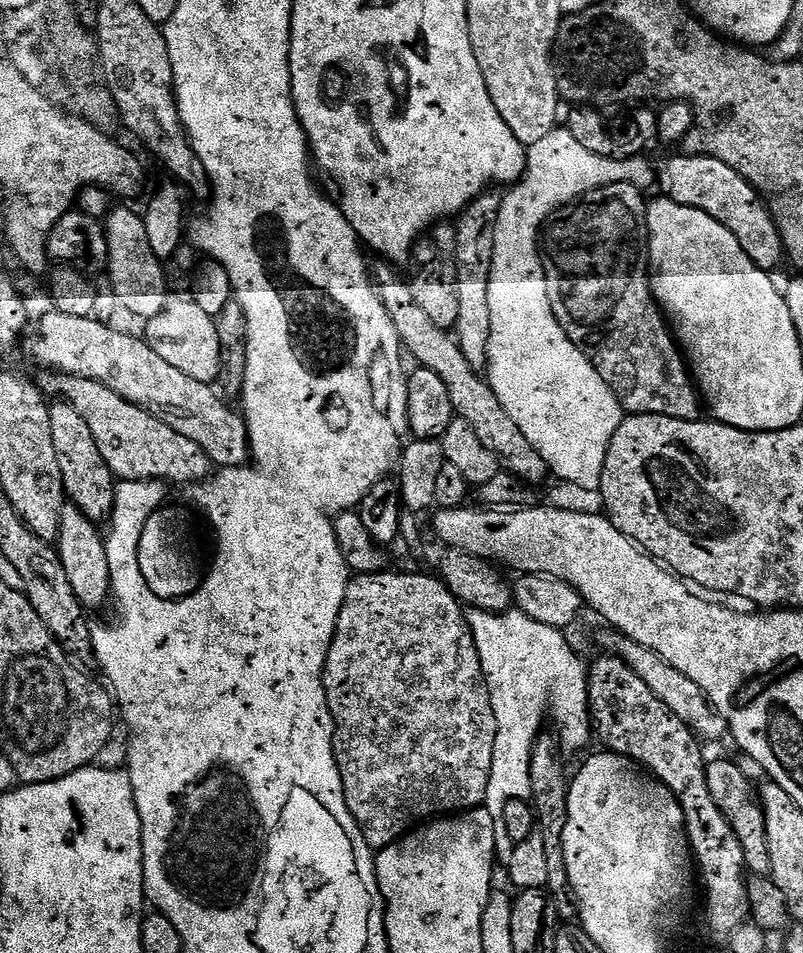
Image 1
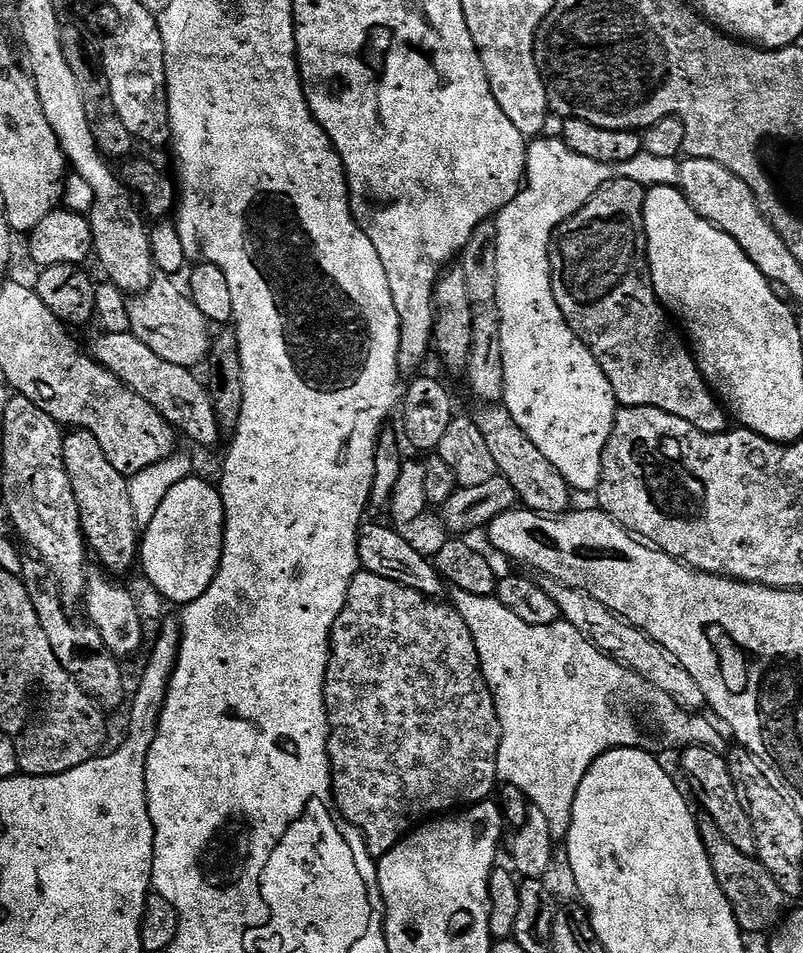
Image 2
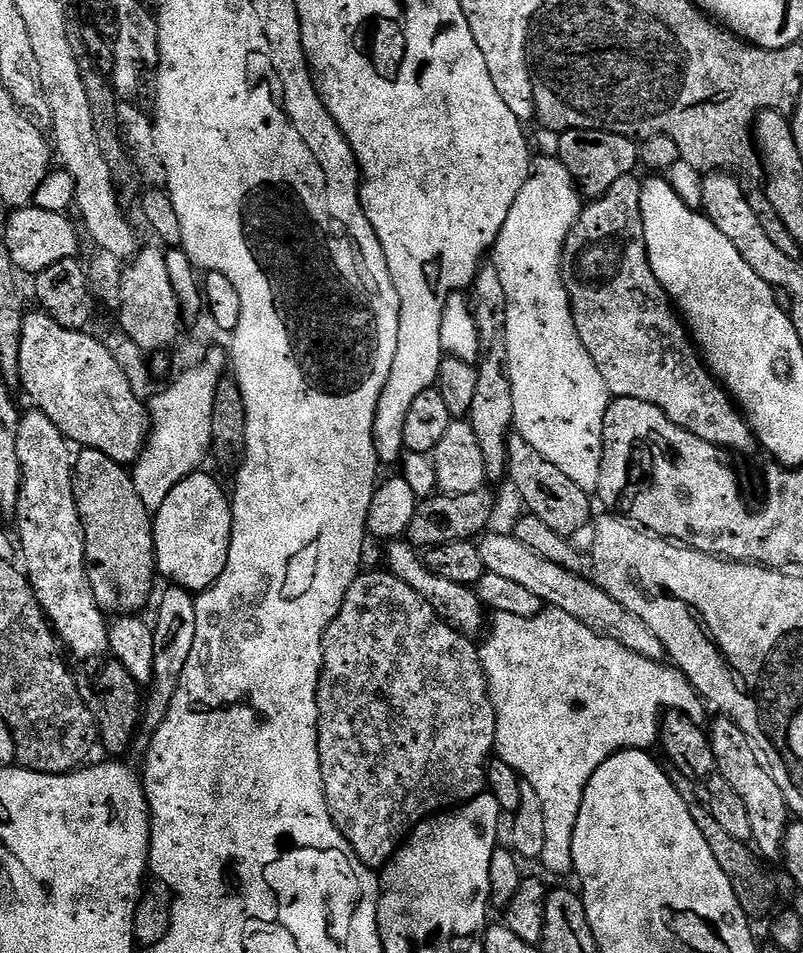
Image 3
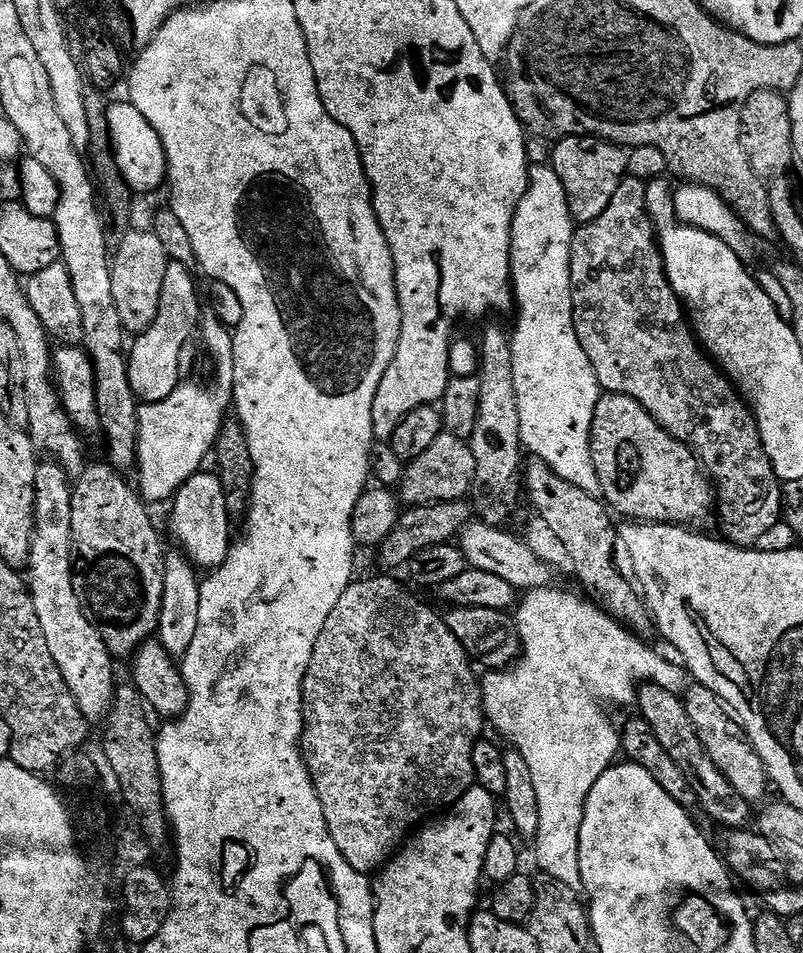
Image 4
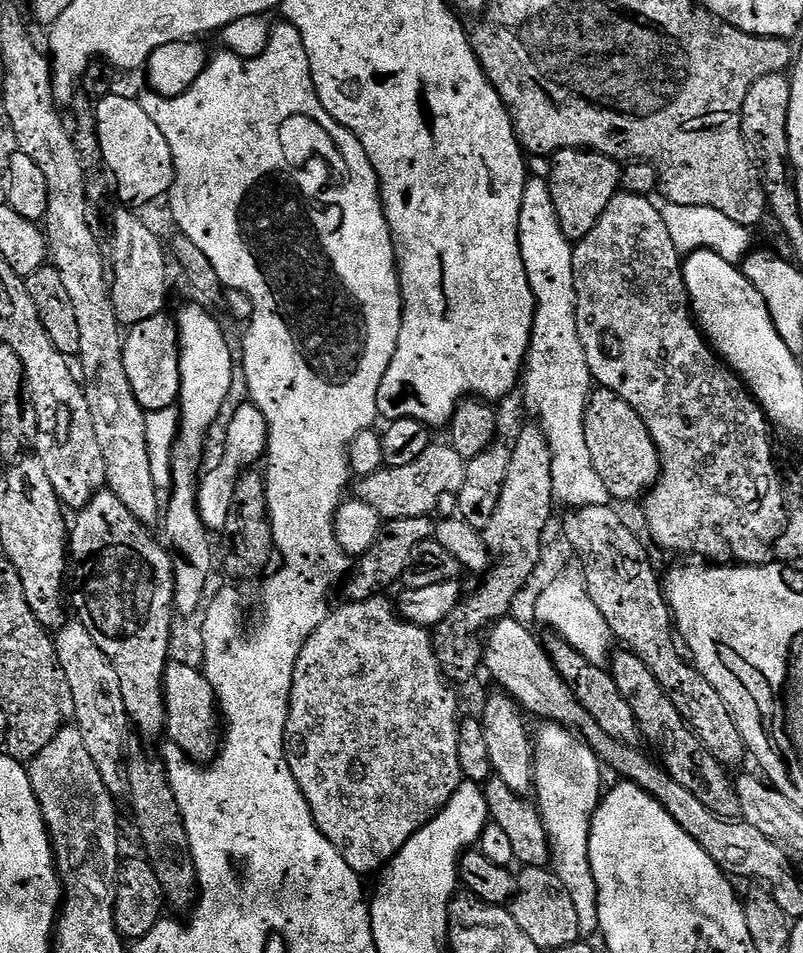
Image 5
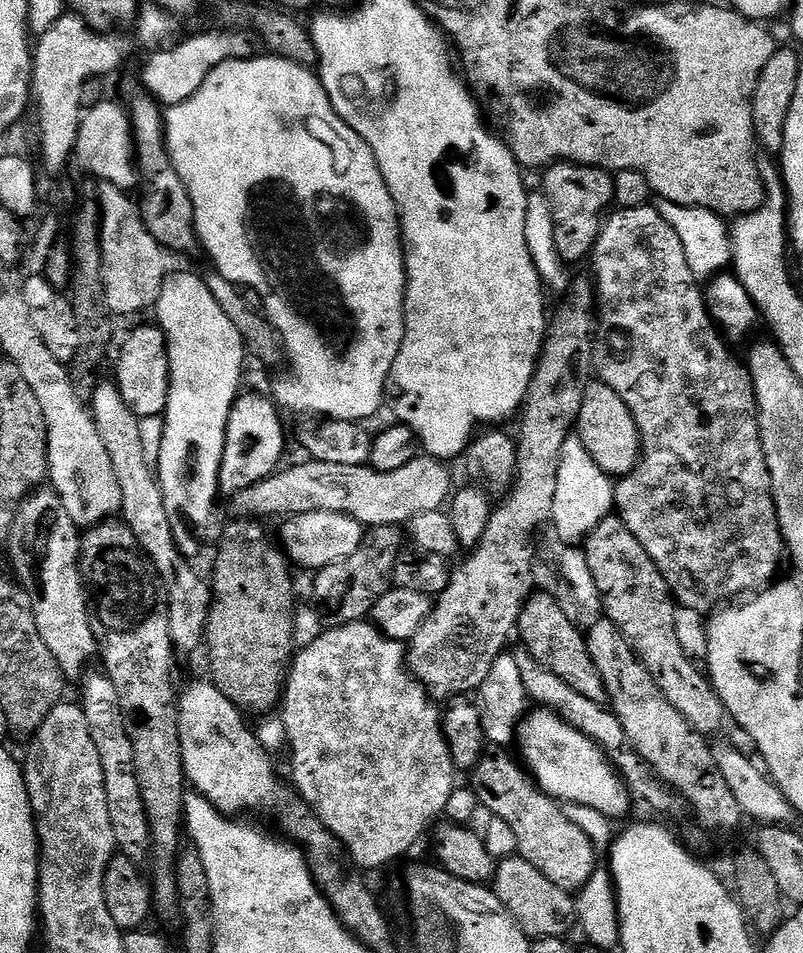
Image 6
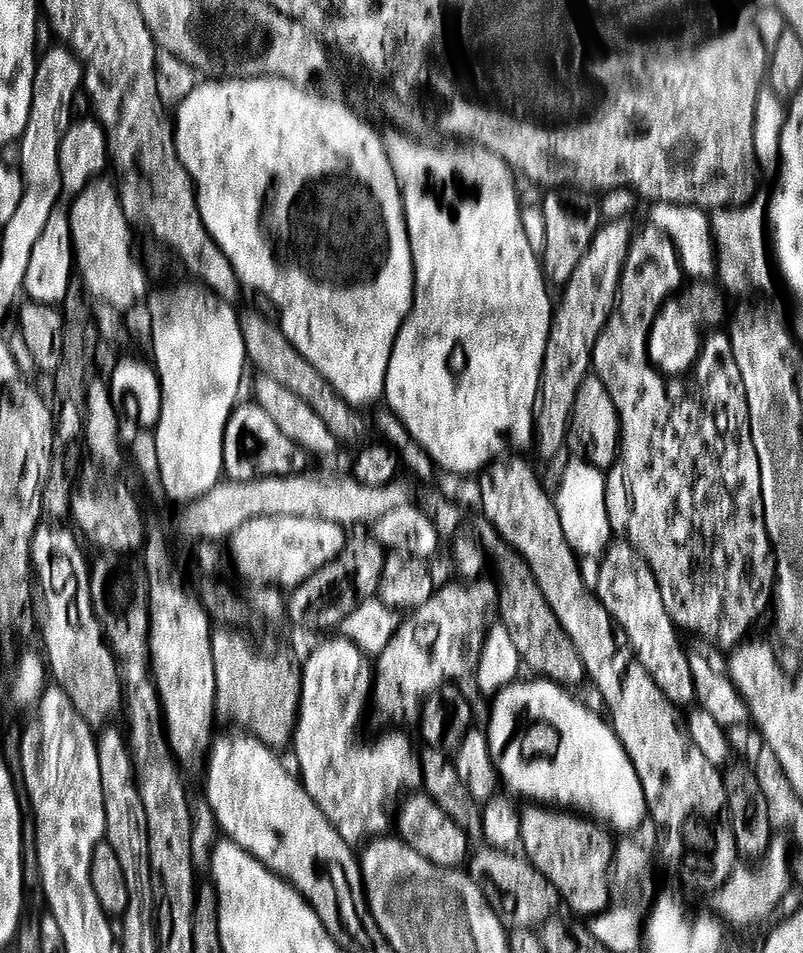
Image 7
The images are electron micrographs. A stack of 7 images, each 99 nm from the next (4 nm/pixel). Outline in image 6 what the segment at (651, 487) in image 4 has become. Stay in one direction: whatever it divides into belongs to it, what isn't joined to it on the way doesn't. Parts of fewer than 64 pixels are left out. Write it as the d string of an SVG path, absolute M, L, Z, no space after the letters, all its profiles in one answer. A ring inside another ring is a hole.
M593 382L585 387L582 410L574 428L590 458L598 462L598 466L609 478L623 478L634 471L640 460L640 431L636 429L632 412L626 402L622 402L622 398L618 398L618 394L610 390L610 386Z

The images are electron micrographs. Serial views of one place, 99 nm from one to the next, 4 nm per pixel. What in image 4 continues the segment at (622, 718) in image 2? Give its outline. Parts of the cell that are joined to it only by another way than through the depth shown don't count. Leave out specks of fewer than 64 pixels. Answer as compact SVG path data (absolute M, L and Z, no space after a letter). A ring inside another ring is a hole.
M556 587L533 588L523 593L522 599L514 612L514 623L516 629L520 632L522 655L515 664L503 670L485 671L483 673L485 676L482 676L480 692L484 695L484 715L487 723L491 727L493 724L512 743L509 745L511 745L514 751L522 754L522 758L526 758L526 766L530 766L530 774L534 778L534 791L538 793L538 834L534 837L537 866L544 871L543 875L547 879L566 882L566 886L580 890L583 889L584 883L582 882L582 870L580 869L580 859L578 858L578 846L580 845L580 835L582 834L582 818L586 810L586 798L590 798L590 790L594 790L594 782L598 782L598 778L602 778L605 770L612 767L614 761L622 752L620 744L621 733L618 731L617 725L612 725L611 718L604 713L604 704L635 705L636 693L641 684L657 684L671 692L683 693L686 687L686 681L684 681L684 676L686 680L686 672L679 663L676 663L677 665L671 664L666 657L659 656L650 645L644 644L648 642L633 634L620 621L615 620L613 616L609 616L603 608L592 603L583 595L580 595L581 597L575 596L572 592L563 592L562 589Z

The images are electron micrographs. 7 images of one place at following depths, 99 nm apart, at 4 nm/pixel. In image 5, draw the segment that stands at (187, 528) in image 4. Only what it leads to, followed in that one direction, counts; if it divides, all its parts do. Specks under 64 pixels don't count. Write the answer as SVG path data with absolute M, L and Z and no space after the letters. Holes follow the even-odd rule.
M251 403L248 408L240 408L228 420L228 437L224 440L224 457L201 475L197 488L198 510L202 522L210 530L223 530L226 514L230 514L230 502L234 498L234 488L240 475L249 467L256 466L265 459L268 450L268 423L258 406Z

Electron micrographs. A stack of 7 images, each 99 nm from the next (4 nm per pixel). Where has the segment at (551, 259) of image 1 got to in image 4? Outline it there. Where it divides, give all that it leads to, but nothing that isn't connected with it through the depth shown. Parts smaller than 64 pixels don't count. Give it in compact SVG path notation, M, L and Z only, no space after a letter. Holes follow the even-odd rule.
M625 176L622 186L618 186L618 194L614 194L614 199L610 201L610 206L606 206L606 211L598 218L594 218L594 222L579 225L572 233L570 274L572 275L574 330L578 334L578 342L582 342L582 350L586 350L586 358L590 358L590 362L594 366L594 374L598 378L601 389L605 393L617 392L637 400L675 440L680 440L696 453L696 458L700 461L705 473L714 481L714 496L718 501L718 516L720 512L719 535L729 544L735 544L741 548L751 548L759 545L759 540L780 520L780 488L782 489L782 482L774 474L774 466L770 462L770 458L766 458L766 450L762 446L760 431L755 418L752 416L751 408L744 403L740 393L733 388L731 380L716 367L704 349L700 347L689 321L686 319L686 309L681 304L676 291L670 286L668 275L664 269L664 255L660 253L656 227L652 225L652 219L646 206L644 186L645 181L633 176Z

